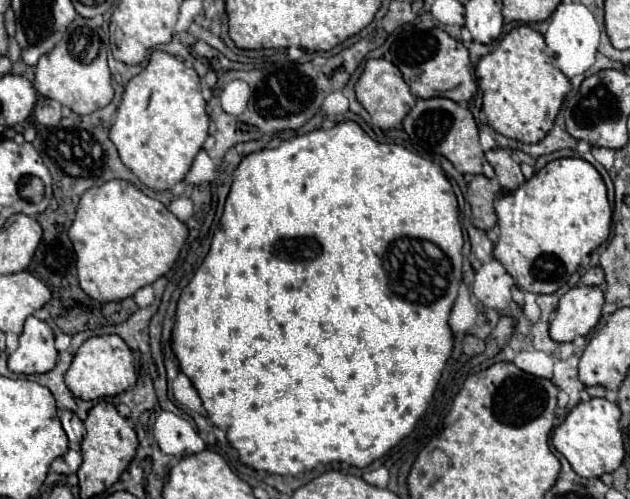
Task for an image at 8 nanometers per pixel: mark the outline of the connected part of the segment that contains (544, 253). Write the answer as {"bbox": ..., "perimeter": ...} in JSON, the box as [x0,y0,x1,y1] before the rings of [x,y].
{"bbox":[494,157,612,293],"perimeter":[[[566,157],[548,163],[530,181],[494,201],[500,237],[494,257],[522,291],[554,293],[578,269],[580,261],[610,235],[612,207],[600,173],[584,159]]]}

